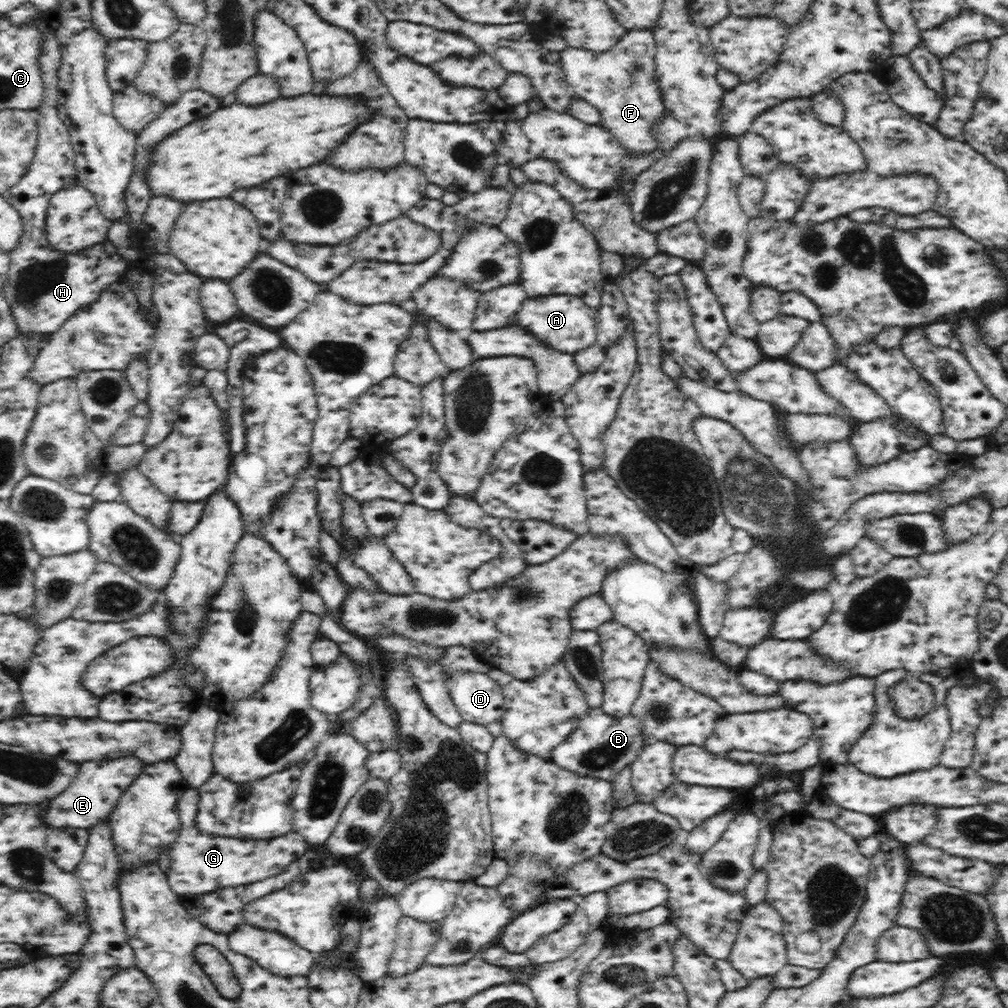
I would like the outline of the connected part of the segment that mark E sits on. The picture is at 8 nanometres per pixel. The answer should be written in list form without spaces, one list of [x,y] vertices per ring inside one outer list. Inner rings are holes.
[[[116,758],[116,760],[102,760],[102,762],[84,762],[80,764],[74,784],[70,784],[62,794],[50,800],[46,810],[40,812],[42,820],[50,828],[92,828],[98,822],[109,820],[122,794],[134,780],[142,774],[144,764],[136,758]]]

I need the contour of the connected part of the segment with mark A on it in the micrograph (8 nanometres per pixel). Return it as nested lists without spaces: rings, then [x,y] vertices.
[[[550,295],[527,298],[522,302],[522,310],[514,316],[514,324],[526,328],[534,336],[561,353],[573,355],[597,342],[598,310],[587,306],[582,299],[574,295]]]

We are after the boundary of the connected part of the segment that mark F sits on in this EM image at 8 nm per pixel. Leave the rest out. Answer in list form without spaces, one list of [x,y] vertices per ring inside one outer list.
[[[652,29],[627,30],[606,52],[595,53],[567,46],[559,53],[572,98],[584,99],[594,105],[602,117],[600,126],[608,129],[628,151],[658,154],[659,144],[653,133],[653,124],[665,118],[665,106],[656,82]]]

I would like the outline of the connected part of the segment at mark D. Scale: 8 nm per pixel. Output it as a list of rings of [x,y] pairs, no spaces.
[[[456,672],[446,680],[446,689],[463,721],[490,725],[504,718],[502,686],[478,672]]]

